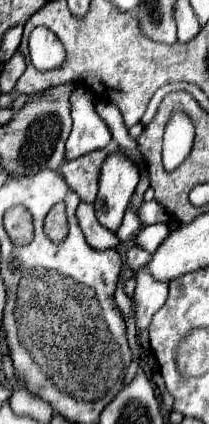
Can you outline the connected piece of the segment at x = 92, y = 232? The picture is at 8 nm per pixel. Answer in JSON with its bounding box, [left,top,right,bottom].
[78,202,118,250]

